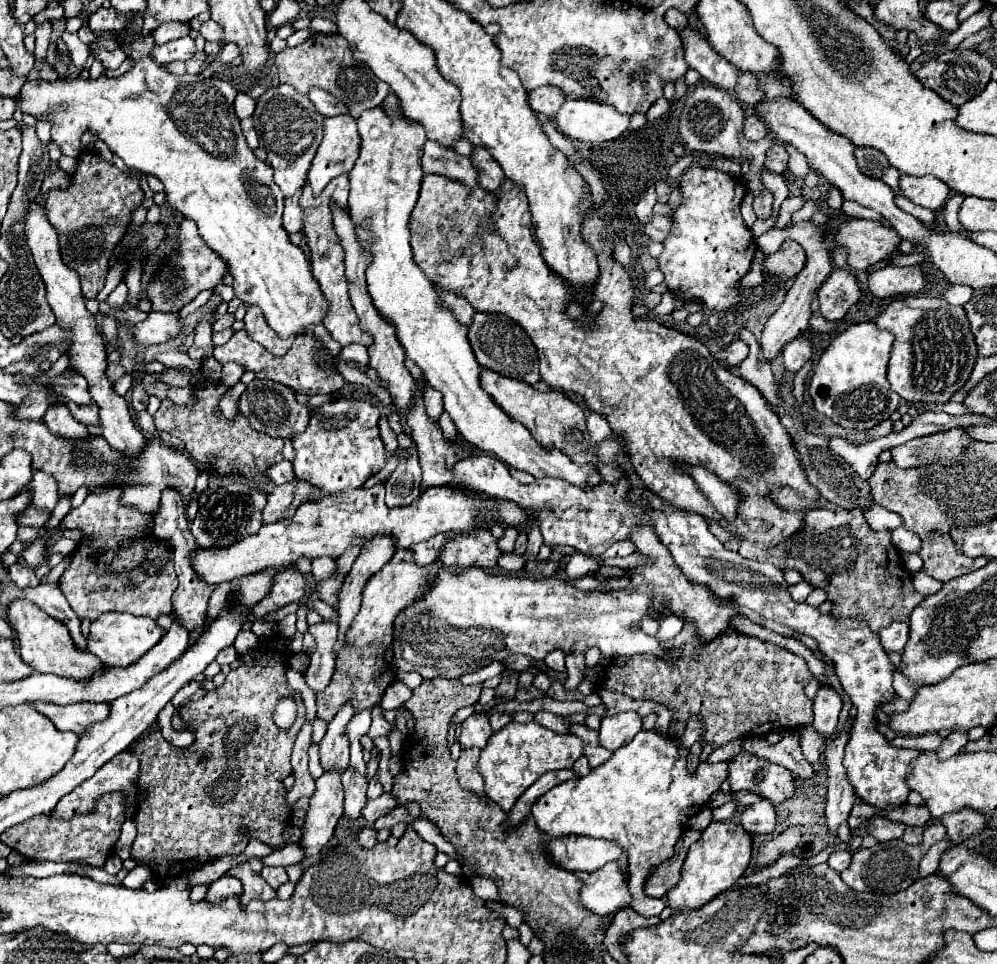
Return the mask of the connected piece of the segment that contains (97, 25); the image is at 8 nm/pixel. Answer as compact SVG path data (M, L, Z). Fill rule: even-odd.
M100 7L98 11L94 11L90 17L88 17L88 23L90 23L90 29L94 33L102 33L102 31L114 31L116 35L126 27L126 17L122 15L116 15L116 11L112 7Z

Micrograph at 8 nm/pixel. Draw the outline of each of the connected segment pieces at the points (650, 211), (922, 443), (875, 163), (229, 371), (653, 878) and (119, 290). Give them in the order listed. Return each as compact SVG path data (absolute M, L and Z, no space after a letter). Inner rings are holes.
M650 187L642 197L640 201L636 203L636 217L642 225L646 225L652 215L654 215L654 205L656 205L656 193L654 193L654 187Z
M954 427L948 431L916 437L904 445L892 447L892 459L898 467L922 467L934 459L956 459L966 453L966 447L974 439L962 429Z
M856 147L854 151L856 159L858 159L858 167L864 175L874 177L874 179L882 179L882 175L890 169L890 163L886 159L886 155L882 155L882 151L874 149L874 147Z
M236 363L224 365L224 367L222 367L222 379L220 379L220 383L222 383L224 387L232 387L232 385L236 385L236 383L240 381L242 373L244 373L244 367L238 367Z
M684 837L676 843L674 855L668 861L662 861L660 865L654 867L654 871L648 875L646 883L644 883L644 893L650 897L664 897L664 893L668 891L668 887L678 883L680 877L680 867L684 863L686 857L686 847L684 847Z
M120 283L120 285L108 295L108 305L110 305L112 309L116 309L116 307L124 305L126 299L128 299L128 287L126 287L126 283Z

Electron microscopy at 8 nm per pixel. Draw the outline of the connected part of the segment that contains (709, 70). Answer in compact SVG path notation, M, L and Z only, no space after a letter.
M692 25L684 27L680 35L684 43L684 59L690 69L696 69L708 83L726 91L734 91L740 71L732 63L726 63L726 59L722 59L722 55L710 47L708 39Z

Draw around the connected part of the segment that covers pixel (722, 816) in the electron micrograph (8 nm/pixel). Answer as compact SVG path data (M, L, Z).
M729 801L714 810L714 821L724 821L732 818L737 811L735 801Z

